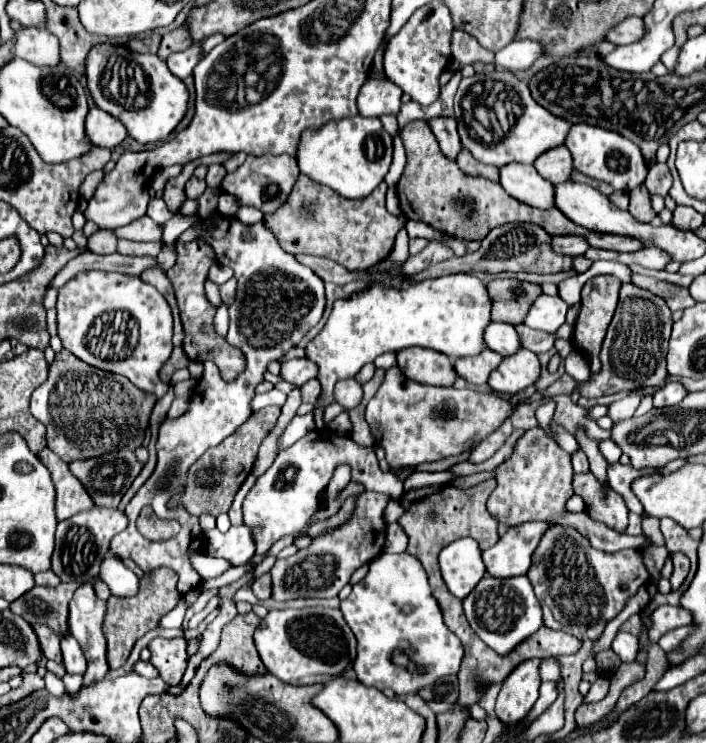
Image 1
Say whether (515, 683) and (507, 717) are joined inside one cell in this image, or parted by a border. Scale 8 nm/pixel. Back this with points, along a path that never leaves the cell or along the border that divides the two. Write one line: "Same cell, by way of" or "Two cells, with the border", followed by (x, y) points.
Same cell, by way of (506, 709)

